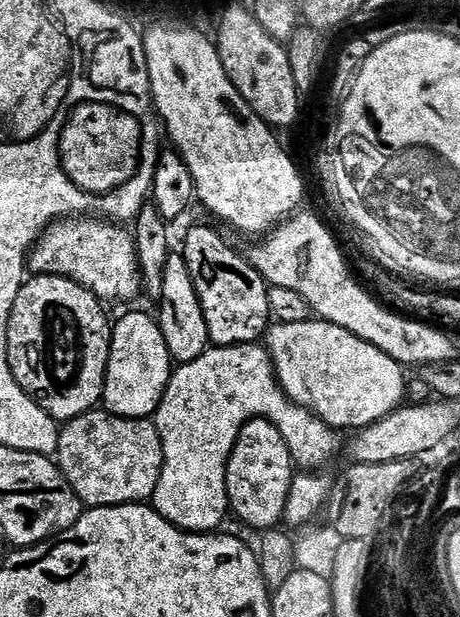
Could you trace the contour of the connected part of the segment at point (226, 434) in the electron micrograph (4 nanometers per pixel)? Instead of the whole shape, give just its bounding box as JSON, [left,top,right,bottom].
[152,342,344,533]

